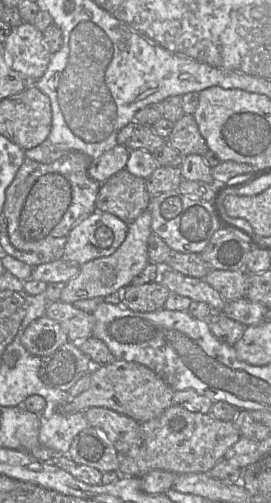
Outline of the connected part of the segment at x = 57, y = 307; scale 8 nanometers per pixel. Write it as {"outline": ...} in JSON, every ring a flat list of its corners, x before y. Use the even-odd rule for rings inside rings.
{"outline":[[60,300,50,302,45,315,61,325,70,342,78,343,92,336,95,324,93,313,82,311,71,303]]}

